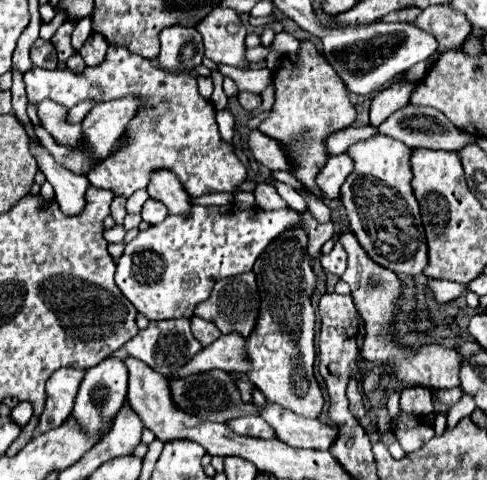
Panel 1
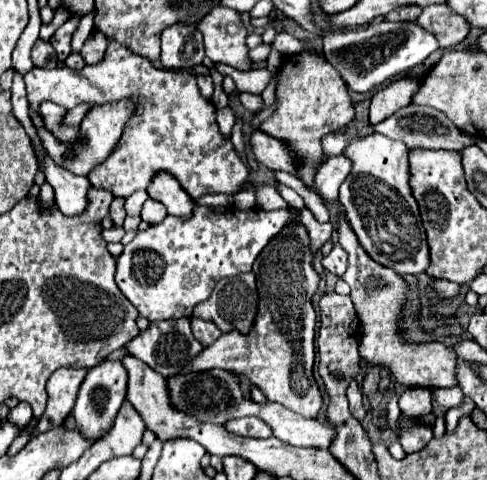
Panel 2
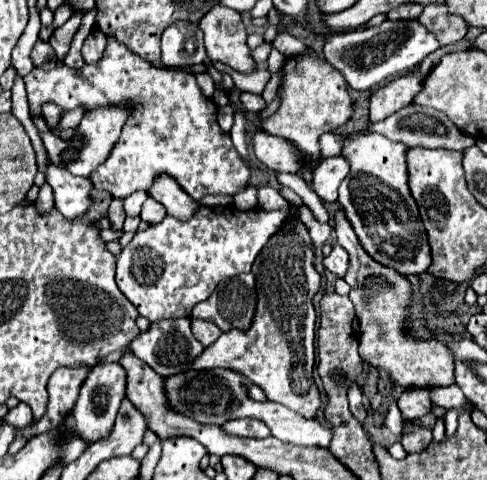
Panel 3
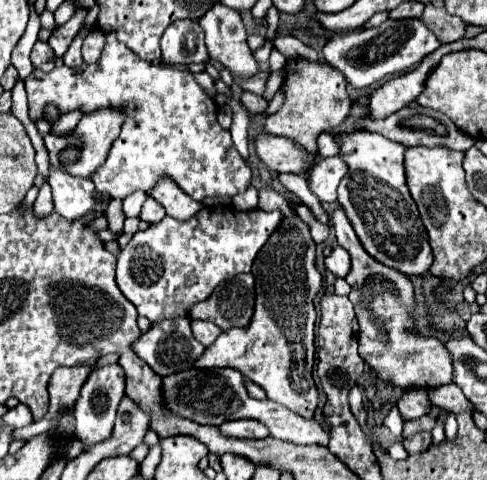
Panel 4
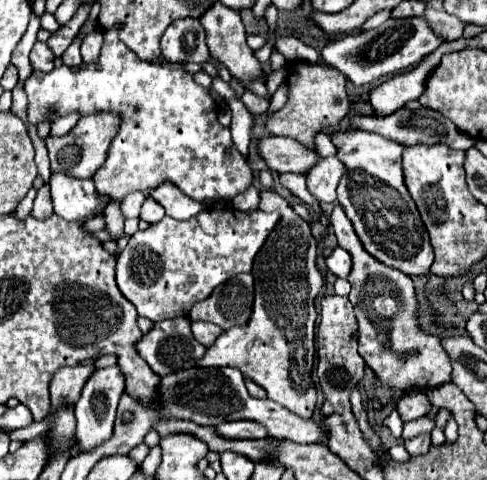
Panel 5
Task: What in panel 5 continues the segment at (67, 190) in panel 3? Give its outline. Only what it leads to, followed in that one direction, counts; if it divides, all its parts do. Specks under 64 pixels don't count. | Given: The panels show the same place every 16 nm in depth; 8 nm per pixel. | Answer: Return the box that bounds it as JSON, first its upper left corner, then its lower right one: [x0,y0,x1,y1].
[50,172,112,222]

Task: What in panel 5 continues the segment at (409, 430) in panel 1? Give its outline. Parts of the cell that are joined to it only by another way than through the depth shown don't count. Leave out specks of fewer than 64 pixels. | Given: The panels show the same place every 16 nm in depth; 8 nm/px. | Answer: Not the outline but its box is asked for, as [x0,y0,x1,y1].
[404,434,430,456]

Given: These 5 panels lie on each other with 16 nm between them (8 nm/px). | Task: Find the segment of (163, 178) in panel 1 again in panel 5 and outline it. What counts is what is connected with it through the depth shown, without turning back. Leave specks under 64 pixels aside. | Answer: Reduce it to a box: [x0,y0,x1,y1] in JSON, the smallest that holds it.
[152,182,206,220]

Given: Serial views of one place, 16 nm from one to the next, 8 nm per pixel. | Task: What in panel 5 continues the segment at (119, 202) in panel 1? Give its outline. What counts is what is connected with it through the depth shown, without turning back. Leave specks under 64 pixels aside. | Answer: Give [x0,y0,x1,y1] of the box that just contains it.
[104,200,124,240]

